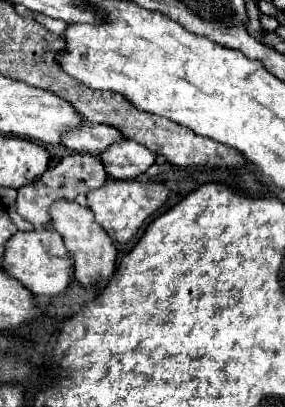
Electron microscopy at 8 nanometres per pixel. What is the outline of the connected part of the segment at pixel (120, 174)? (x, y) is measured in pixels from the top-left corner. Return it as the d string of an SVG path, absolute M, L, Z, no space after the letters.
M125 140L111 144L101 154L101 162L109 178L129 180L143 174L155 162L155 154L133 140Z

